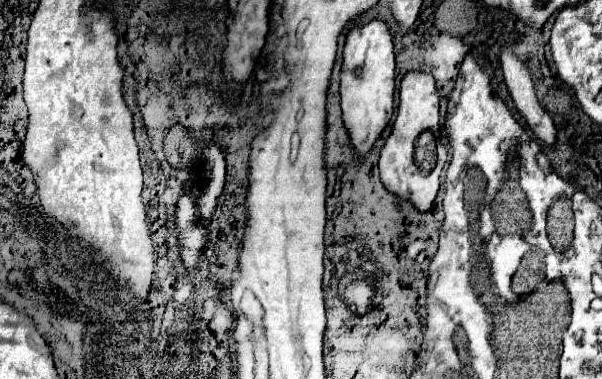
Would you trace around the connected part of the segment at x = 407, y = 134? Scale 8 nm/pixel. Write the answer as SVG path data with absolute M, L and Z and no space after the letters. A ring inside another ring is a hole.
M410 70L402 82L400 82L400 102L398 102L398 114L392 126L390 136L384 142L384 148L380 152L380 178L386 190L392 194L410 200L420 212L426 212L432 208L432 202L438 194L438 174L428 174L422 176L414 162L414 142L424 130L438 130L440 128L440 96L436 90L434 76L428 72L416 72Z

